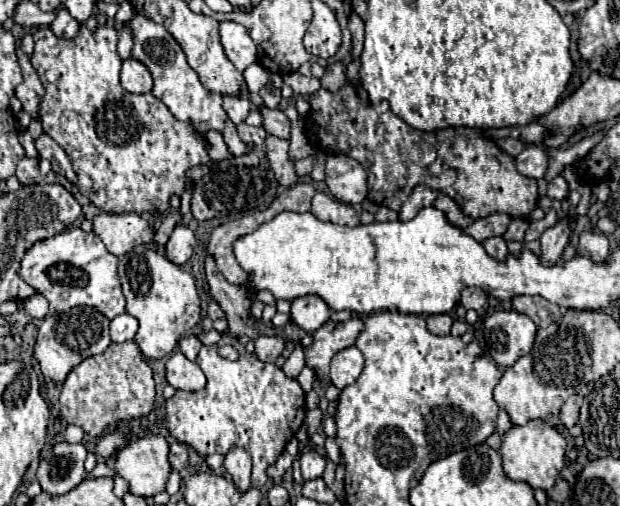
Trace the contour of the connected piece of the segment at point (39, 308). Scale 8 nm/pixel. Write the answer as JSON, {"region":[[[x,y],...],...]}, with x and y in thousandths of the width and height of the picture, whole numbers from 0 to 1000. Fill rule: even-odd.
{"region":[[[56,579],[56,583],[50,583],[47,591],[39,595],[39,611],[50,626],[69,630],[76,623],[79,599],[76,599],[76,591],[66,579]]]}

